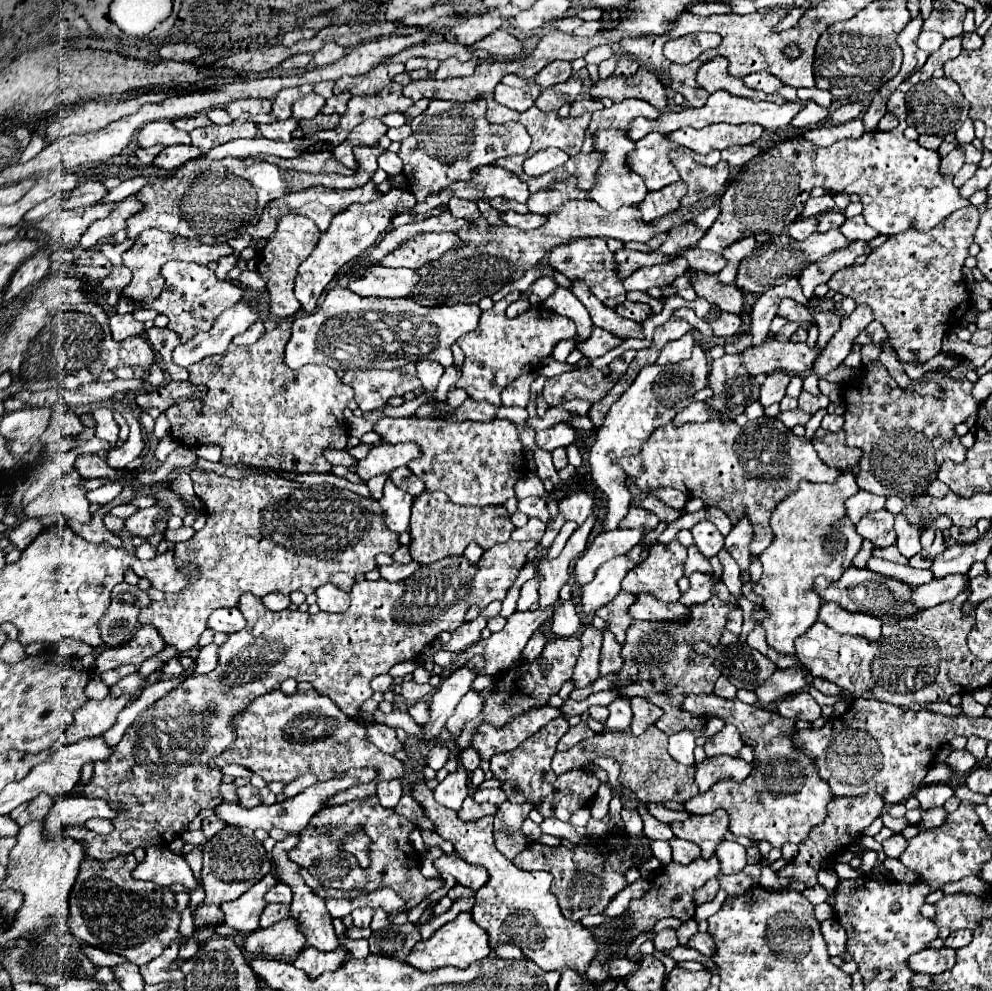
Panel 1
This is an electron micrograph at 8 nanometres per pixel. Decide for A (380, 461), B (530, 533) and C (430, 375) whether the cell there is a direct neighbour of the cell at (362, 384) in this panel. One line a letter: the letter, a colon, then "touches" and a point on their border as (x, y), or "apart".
A: apart
B: apart
C: touches (417, 375)

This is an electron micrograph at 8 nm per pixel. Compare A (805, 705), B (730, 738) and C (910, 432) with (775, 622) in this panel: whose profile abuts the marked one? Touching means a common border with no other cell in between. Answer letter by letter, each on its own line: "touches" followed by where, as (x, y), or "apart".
A: apart
B: apart
C: touches (856, 482)

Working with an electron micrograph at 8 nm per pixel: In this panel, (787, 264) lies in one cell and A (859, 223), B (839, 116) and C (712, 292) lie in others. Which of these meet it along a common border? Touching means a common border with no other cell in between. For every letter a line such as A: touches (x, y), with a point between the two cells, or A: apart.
A: touches (843, 235)
B: apart
C: touches (739, 288)

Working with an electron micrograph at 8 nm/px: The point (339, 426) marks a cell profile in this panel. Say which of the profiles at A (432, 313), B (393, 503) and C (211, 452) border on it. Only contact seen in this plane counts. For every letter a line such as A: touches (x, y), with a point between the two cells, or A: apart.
A: touches (303, 365)
B: apart
C: touches (214, 444)

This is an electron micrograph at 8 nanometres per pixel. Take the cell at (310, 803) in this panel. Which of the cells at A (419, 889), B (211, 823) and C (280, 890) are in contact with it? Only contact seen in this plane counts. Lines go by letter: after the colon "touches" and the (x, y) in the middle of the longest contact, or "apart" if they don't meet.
A: touches (310, 818)
B: touches (220, 819)
C: apart

